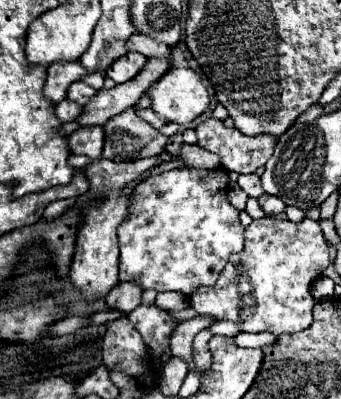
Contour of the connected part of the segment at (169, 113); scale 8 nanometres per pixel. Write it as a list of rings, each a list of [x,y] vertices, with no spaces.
[[[172,68],[162,74],[148,90],[152,110],[170,122],[186,124],[200,116],[208,104],[208,92],[202,80],[190,68]]]

